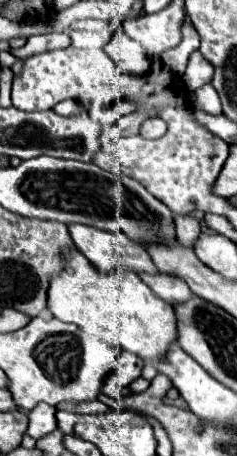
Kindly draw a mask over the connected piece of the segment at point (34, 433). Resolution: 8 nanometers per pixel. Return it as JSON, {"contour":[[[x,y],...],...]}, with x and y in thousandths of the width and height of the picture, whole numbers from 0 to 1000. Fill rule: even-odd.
{"contour":[[[156,886],[139,904],[122,904],[122,939],[114,952],[148,965],[215,952],[241,939],[232,925],[232,895],[224,890],[190,890],[190,886]]]}

